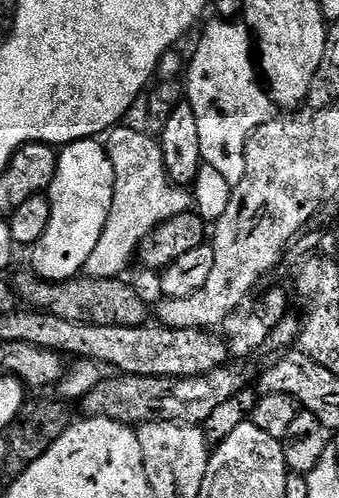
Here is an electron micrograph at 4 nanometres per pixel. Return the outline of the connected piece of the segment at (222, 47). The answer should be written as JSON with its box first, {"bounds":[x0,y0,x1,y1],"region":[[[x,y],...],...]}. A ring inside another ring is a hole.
{"bounds":[186,18,274,186],"region":[[[212,18],[206,24],[196,44],[196,53],[190,56],[186,64],[186,103],[194,110],[194,119],[198,121],[198,143],[202,146],[204,163],[214,166],[214,170],[218,170],[226,182],[235,186],[242,182],[242,174],[246,174],[246,142],[250,134],[258,130],[258,126],[274,119],[274,105],[254,63],[254,36],[248,25],[232,18]]]}

